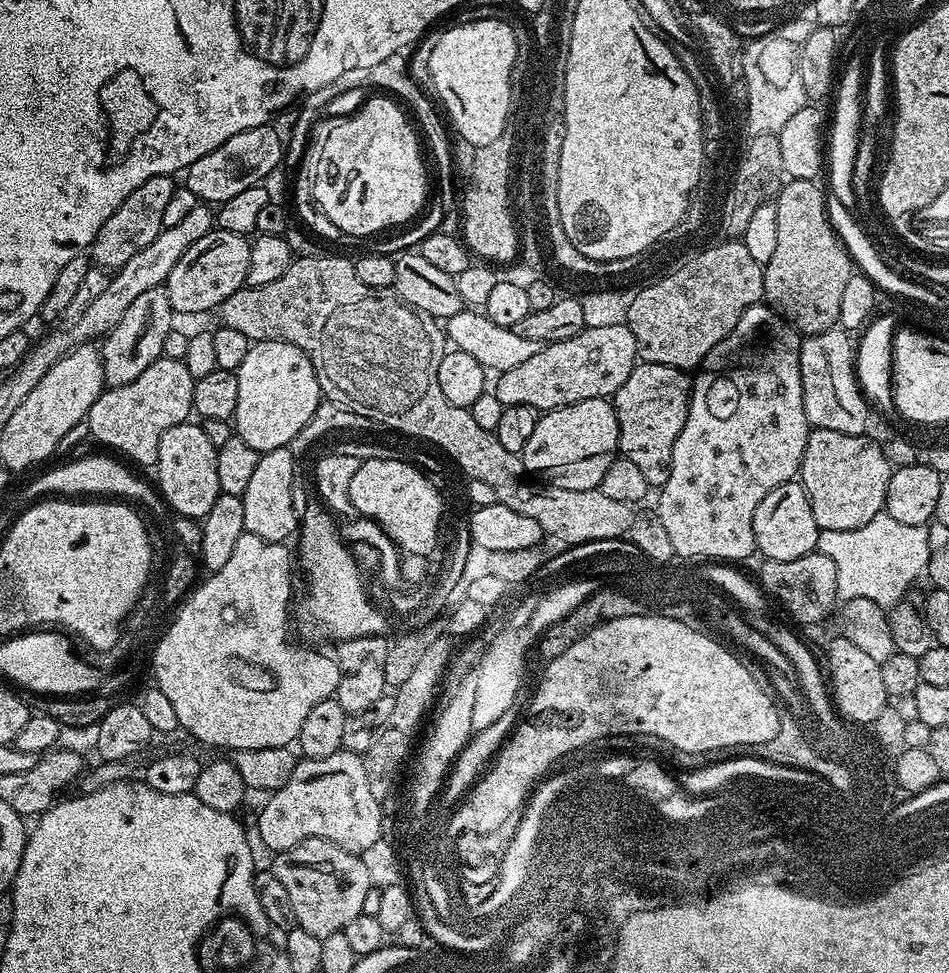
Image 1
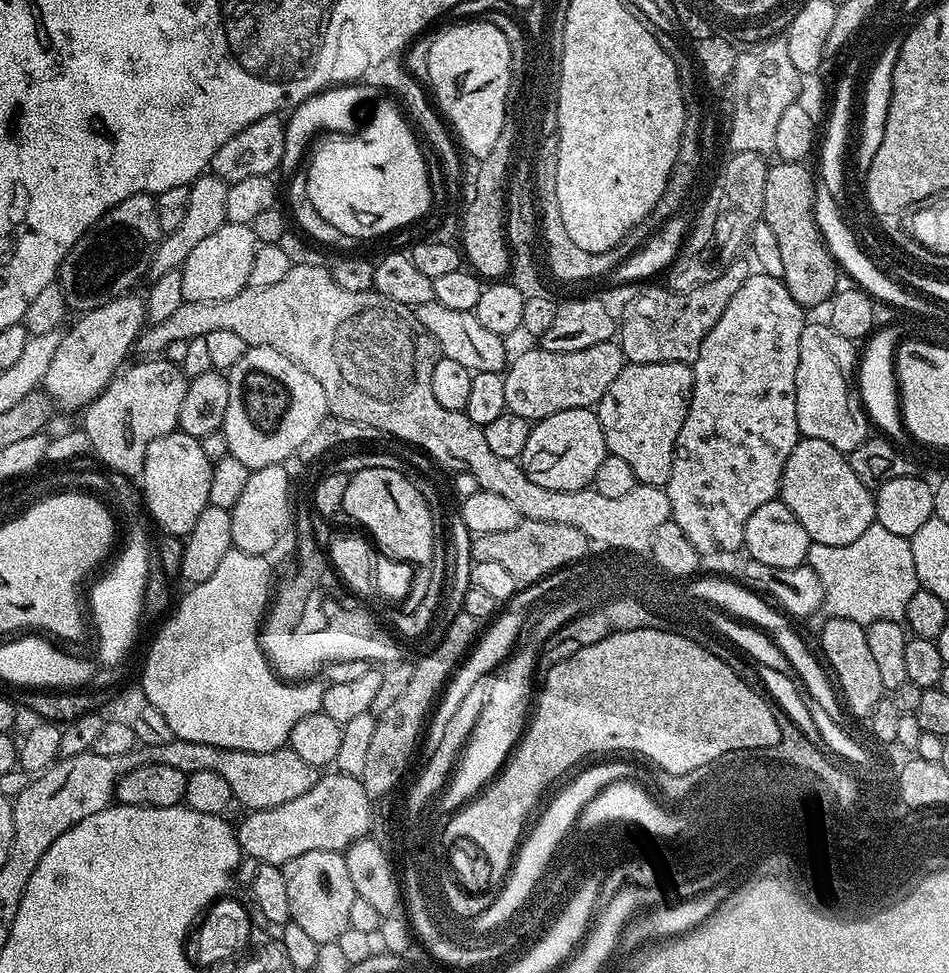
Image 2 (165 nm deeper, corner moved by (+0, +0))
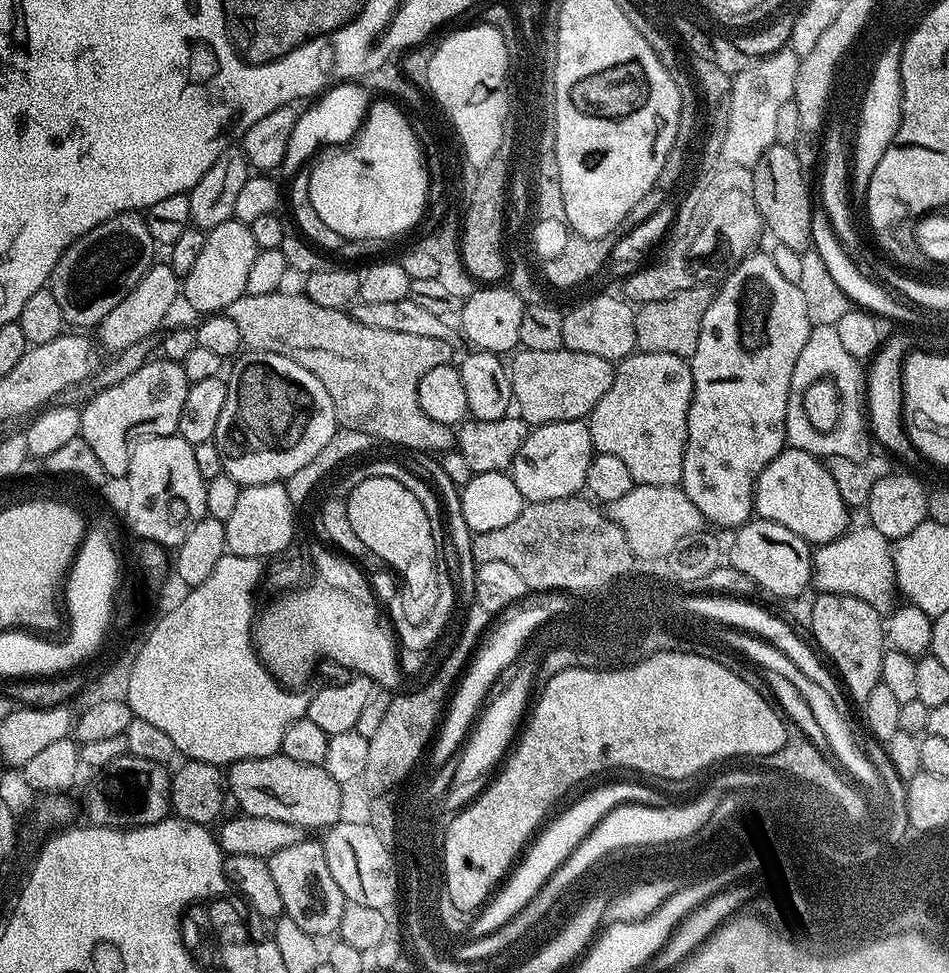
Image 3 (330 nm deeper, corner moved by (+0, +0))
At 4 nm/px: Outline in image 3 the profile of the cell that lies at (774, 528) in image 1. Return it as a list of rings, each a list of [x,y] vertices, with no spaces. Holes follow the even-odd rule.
[[[752,518],[735,529],[733,536],[732,549],[726,552],[727,563],[752,578],[757,589],[765,588],[772,596],[800,596],[810,588],[814,548],[798,534],[778,526],[778,522]]]

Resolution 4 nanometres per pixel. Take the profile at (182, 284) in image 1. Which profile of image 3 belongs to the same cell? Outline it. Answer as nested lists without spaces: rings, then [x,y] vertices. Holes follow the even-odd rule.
[[[235,218],[207,229],[202,254],[182,277],[182,300],[199,314],[220,314],[246,294],[246,281],[258,249],[251,227]]]

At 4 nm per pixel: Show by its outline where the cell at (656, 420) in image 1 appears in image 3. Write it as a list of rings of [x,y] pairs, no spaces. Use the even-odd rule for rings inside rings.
[[[633,351],[615,365],[610,390],[587,417],[593,449],[614,454],[629,468],[633,485],[679,485],[693,390],[692,365],[685,357]]]

